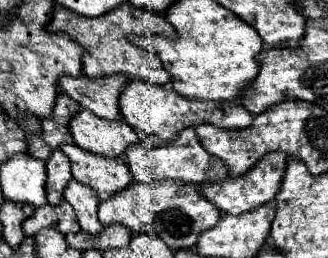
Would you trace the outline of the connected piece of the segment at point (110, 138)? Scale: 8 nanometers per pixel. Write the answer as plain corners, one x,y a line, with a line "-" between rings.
83,109
71,119
75,145
103,157
125,157
127,147
139,143
139,135
125,121
105,121

